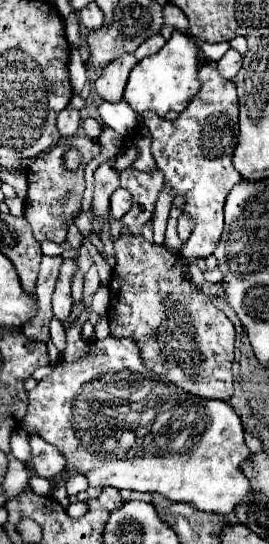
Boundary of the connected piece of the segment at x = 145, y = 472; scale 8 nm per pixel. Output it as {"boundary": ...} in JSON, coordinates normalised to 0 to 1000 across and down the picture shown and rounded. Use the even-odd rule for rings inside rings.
{"boundary":[[[316,566],[271,603],[257,603],[249,640],[227,647],[227,662],[197,673],[197,684],[108,721],[100,765],[78,778],[104,798],[145,798],[242,838],[234,868],[190,882],[197,897],[227,882],[309,871],[346,897],[413,893],[435,901],[591,904],[643,923],[695,923],[755,941],[866,941],[881,919],[933,904],[926,882],[888,868],[896,846],[926,838],[888,765],[829,735],[710,728],[606,699],[606,691],[554,684],[517,636],[487,621],[398,618],[390,625],[316,629],[301,610],[335,572]],[[450,794],[494,794],[487,824],[457,824],[480,820],[480,809],[450,809]]]}

